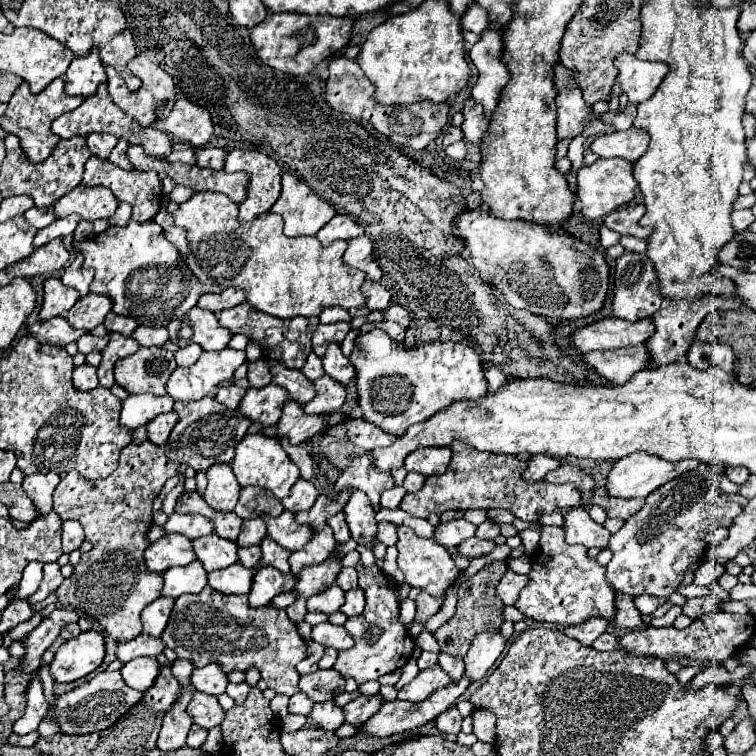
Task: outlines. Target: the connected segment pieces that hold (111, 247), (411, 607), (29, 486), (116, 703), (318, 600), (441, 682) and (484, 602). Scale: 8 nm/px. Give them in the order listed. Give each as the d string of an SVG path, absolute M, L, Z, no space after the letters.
M129 219L125 227L113 225L103 233L75 241L73 249L79 249L83 255L83 267L95 271L91 291L107 295L113 301L113 311L117 315L129 315L139 325L165 327L171 319L181 319L193 309L203 293L221 291L219 287L209 287L193 277L175 245L165 239L163 229L155 221L139 223Z
M407 598L400 604L399 620L406 629L409 628L409 625L414 620L415 613L416 613L416 606L413 600Z
M37 473L37 475L27 475L23 479L23 489L25 493L31 497L31 501L35 503L37 511L41 515L51 513L53 509L53 493L59 485L59 475L57 473Z
M103 671L99 675L95 675L91 681L85 681L83 685L63 693L63 695L55 695L55 705L49 705L47 715L43 717L53 719L59 723L59 731L67 733L67 735L85 735L85 733L95 733L95 731L103 731L109 725L113 725L123 713L129 711L131 705L135 705L141 699L141 693L127 687L125 681L121 679L119 671Z
M329 585L323 593L317 593L307 599L307 611L319 611L325 615L333 615L339 611L339 607L345 603L343 591L337 585Z
M435 665L431 669L419 671L419 675L399 691L399 699L419 703L419 701L425 701L425 697L431 697L437 689L441 689L449 683L451 683L449 675L439 665Z
M495 561L491 563L489 567L483 567L479 573L475 573L473 577L469 577L457 591L457 611L455 615L445 623L441 625L437 631L435 631L435 639L441 647L441 651L453 655L453 657L465 657L465 653L469 651L469 645L473 641L473 637L477 633L483 633L483 631L499 631L505 617L503 617L503 601L497 597L495 593L495 587L501 579L501 575L505 573L507 569L507 563L503 561Z

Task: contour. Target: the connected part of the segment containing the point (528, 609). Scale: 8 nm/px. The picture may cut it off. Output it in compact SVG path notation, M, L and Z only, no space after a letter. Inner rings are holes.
M541 527L539 551L533 557L533 571L529 573L529 583L521 591L515 607L539 623L559 627L579 625L589 617L605 617L613 621L617 605L613 601L615 593L605 581L605 567L601 567L595 559L589 559L583 545L569 545L563 535L563 527Z

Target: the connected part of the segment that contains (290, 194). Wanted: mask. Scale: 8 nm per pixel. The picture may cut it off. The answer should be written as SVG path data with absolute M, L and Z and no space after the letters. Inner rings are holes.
M283 173L283 191L277 203L271 207L285 221L283 233L287 237L315 235L335 215L335 209L319 199L299 177Z

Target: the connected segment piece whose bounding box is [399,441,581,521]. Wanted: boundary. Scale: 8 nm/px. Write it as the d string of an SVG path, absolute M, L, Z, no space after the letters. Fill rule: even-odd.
M453 441L451 445L453 457L449 461L449 469L445 475L427 477L423 489L419 493L407 493L401 501L401 509L411 513L413 517L427 517L429 513L441 515L447 509L507 509L521 521L539 521L543 513L551 513L553 509L571 509L581 505L581 493L571 485L551 485L551 483L525 483L521 473L525 471L525 463L517 459L517 455L499 455L499 453L483 453L465 441Z

